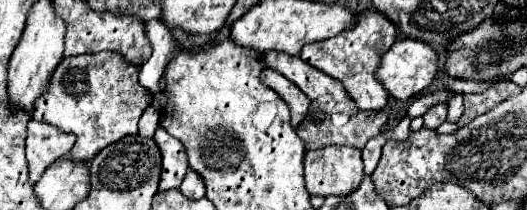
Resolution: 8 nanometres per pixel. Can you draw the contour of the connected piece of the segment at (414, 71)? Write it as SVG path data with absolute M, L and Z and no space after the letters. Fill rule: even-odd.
M399 39L383 55L379 71L377 71L377 79L385 85L389 95L393 95L395 99L407 101L411 97L415 97L417 93L421 93L423 89L427 89L435 81L437 65L439 65L439 57L431 45L417 41L417 39Z

